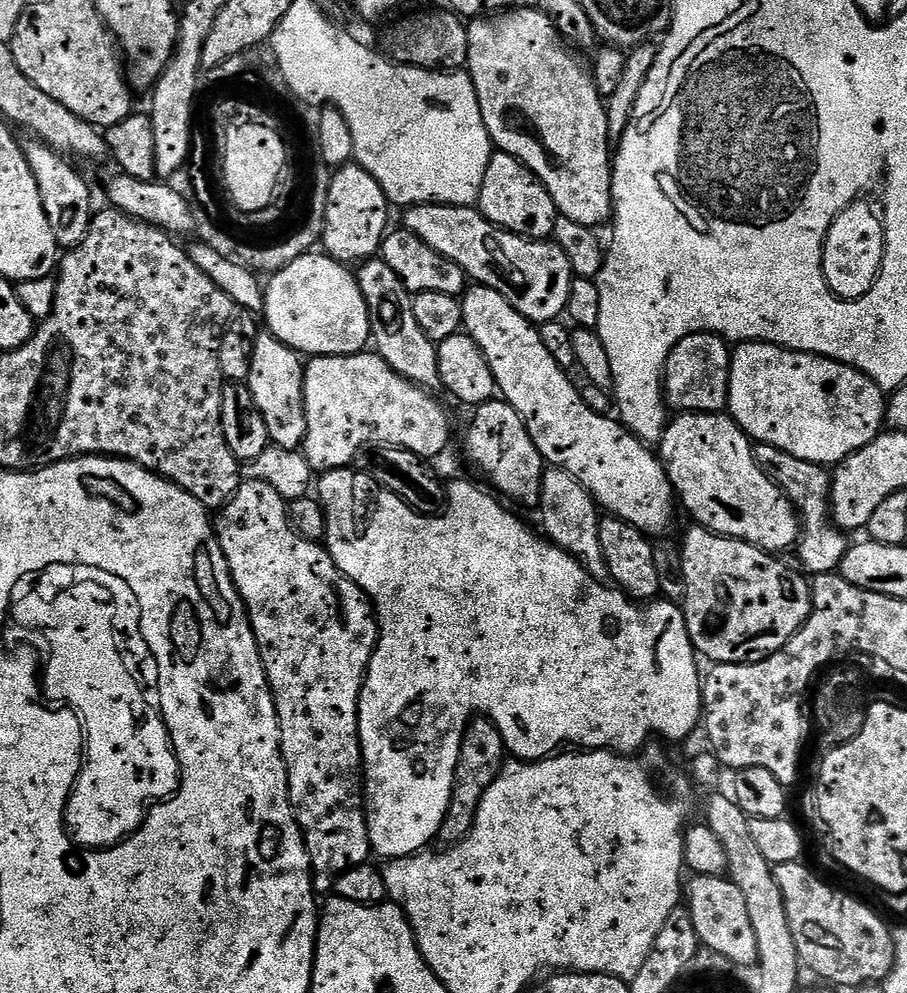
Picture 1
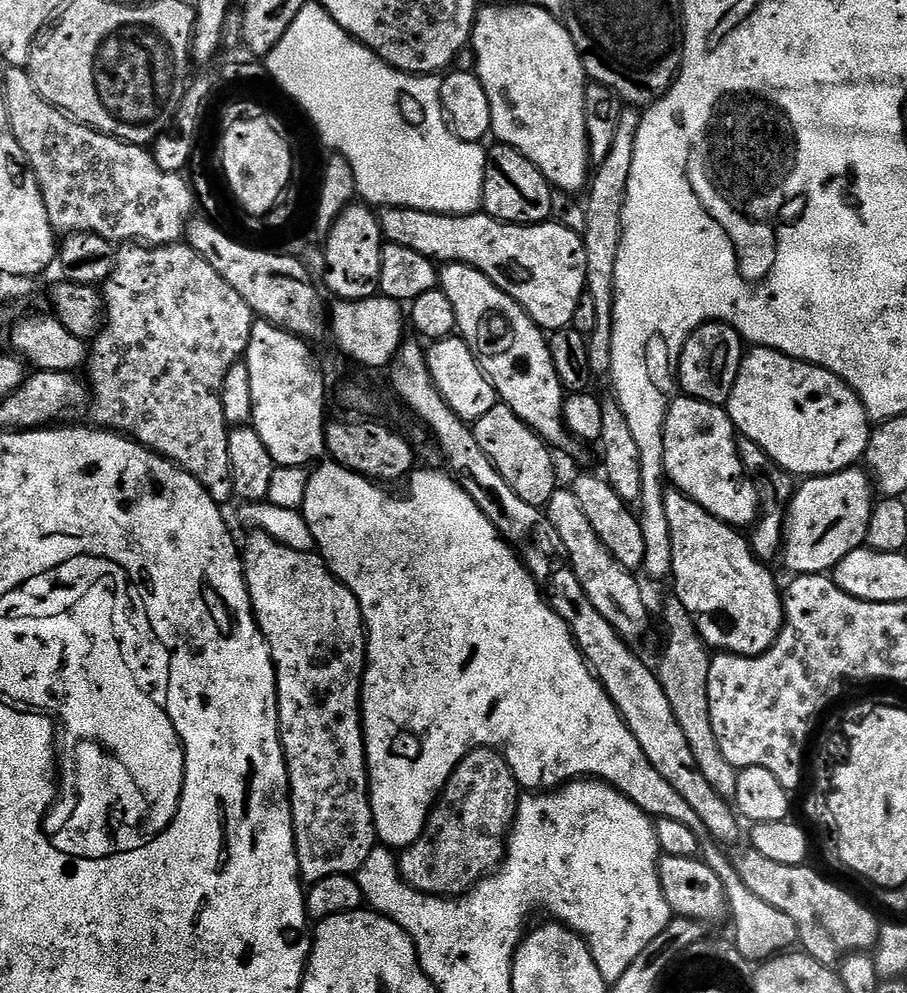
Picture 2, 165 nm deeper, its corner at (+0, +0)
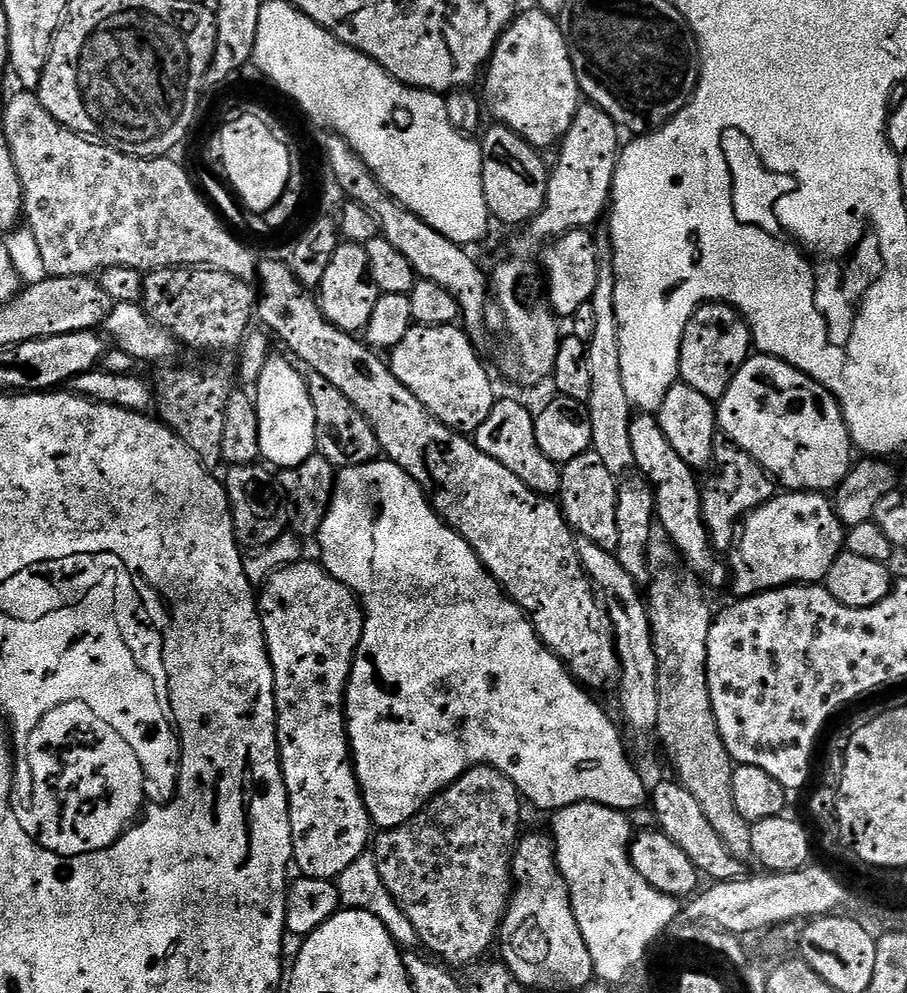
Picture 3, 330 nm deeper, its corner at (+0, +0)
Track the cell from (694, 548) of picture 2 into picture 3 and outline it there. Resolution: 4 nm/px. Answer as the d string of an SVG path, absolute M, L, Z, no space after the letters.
M633 415L630 422L630 442L634 450L635 471L647 479L656 496L656 520L666 530L666 534L670 534L674 546L678 546L678 550L684 555L684 563L709 585L722 583L724 572L716 561L718 556L704 525L701 487L699 481L696 482L697 473L686 462L682 462L682 458L678 458L678 450L670 446L670 438L666 438L655 415Z

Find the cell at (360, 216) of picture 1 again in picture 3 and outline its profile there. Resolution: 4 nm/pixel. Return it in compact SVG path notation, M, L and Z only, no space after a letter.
M342 242L330 258L330 267L322 278L318 289L318 303L329 324L338 326L343 332L360 334L368 327L374 306L382 293L370 274L370 258L365 245Z

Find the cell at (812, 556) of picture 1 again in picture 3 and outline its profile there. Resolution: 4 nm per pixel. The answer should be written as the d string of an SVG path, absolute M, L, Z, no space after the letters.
M727 438L715 441L714 464L720 469L716 476L710 477L706 482L704 480L700 489L702 514L713 549L717 553L728 554L737 543L738 529L742 521L757 512L763 504L773 500L778 494L778 485L753 456L746 454L746 450L742 450L733 440Z

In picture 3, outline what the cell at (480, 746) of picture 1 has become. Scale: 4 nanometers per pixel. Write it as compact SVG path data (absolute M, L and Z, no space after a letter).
M478 764L475 768L471 768L469 772L461 774L443 792L439 792L437 796L432 797L417 816L412 816L397 828L383 829L379 833L380 837L377 840L375 837L374 843L371 845L370 851L372 851L374 858L378 862L378 874L386 886L386 890L396 900L396 905L404 911L406 918L410 918L410 922L416 931L417 941L421 945L425 944L429 948L427 951L437 961L443 962L453 970L461 970L460 968L474 963L475 960L481 959L480 961L483 961L485 959L483 956L487 954L488 947L491 944L493 947L497 943L500 925L504 923L504 916L508 912L508 902L512 899L514 891L512 858L516 855L516 845L522 835L522 829L520 829L520 804L522 805L521 794L514 786L514 782L510 778L506 778L506 774L502 774L497 768L492 768L488 764Z

